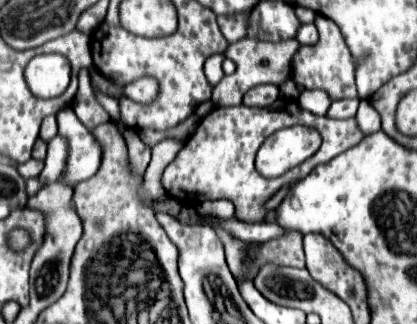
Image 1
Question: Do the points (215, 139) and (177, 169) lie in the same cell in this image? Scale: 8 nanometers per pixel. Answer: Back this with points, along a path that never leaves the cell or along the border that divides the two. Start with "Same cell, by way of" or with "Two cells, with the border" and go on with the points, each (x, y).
Same cell, by way of (197, 155)

